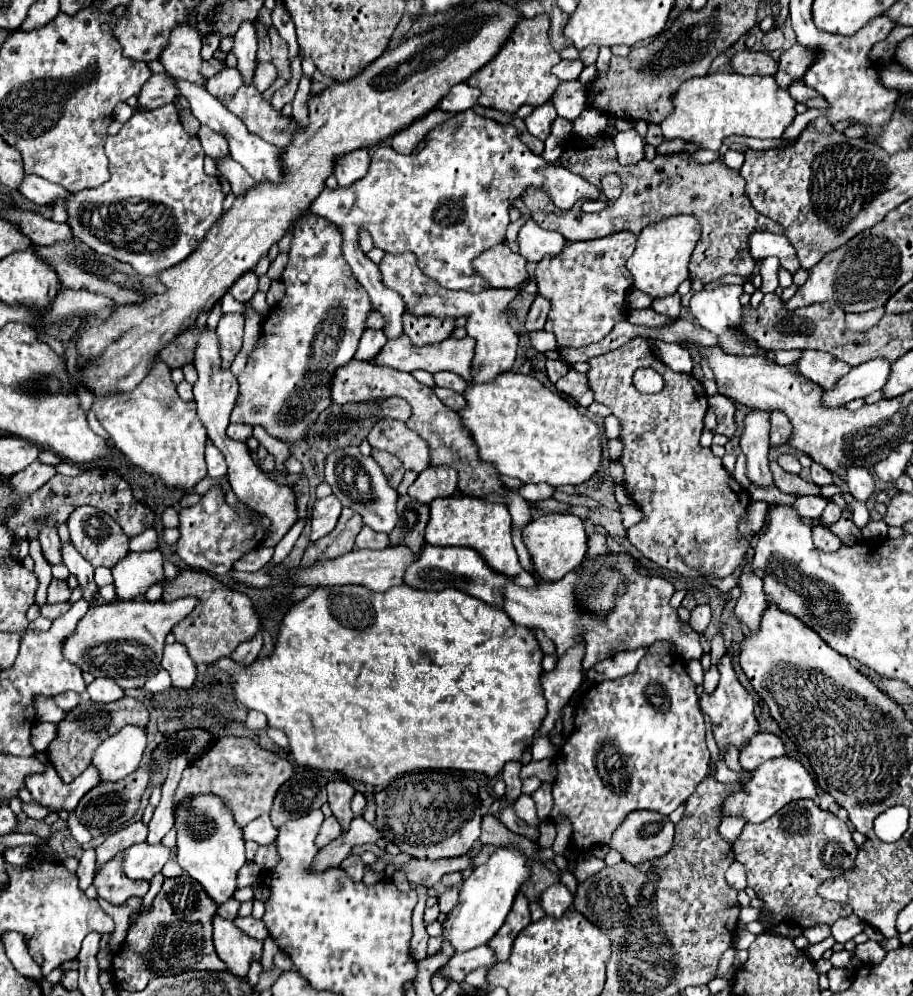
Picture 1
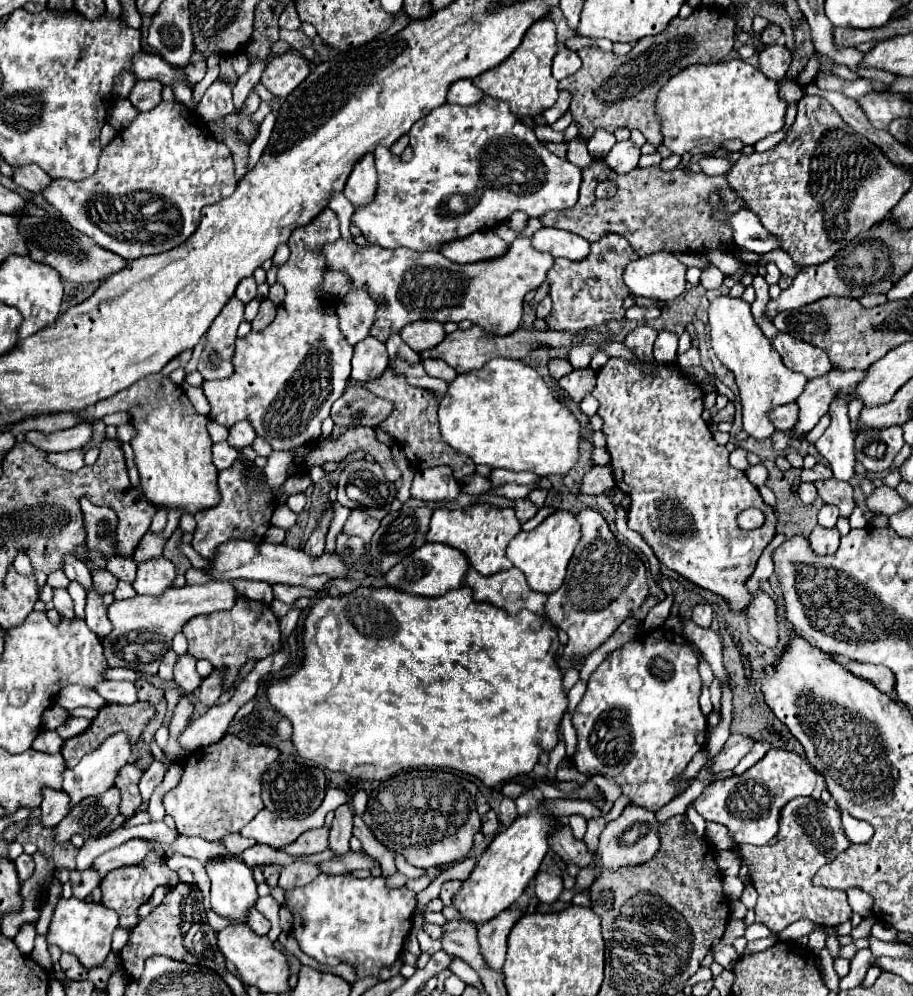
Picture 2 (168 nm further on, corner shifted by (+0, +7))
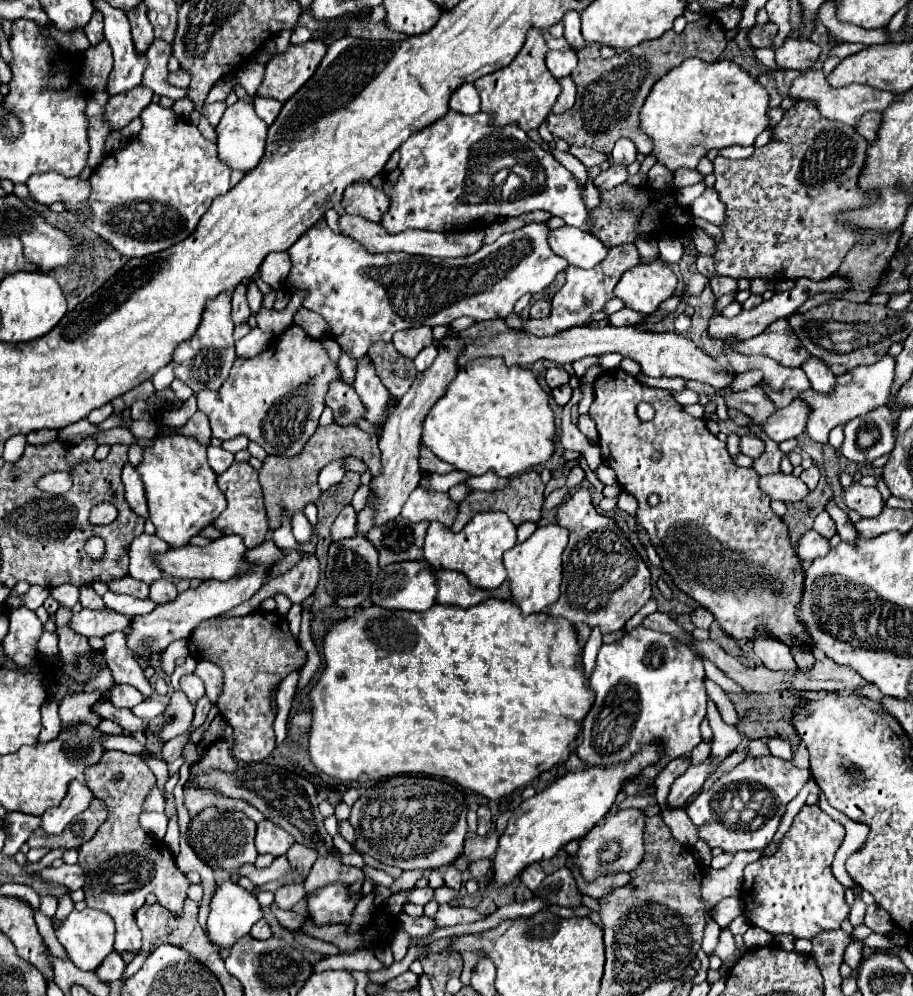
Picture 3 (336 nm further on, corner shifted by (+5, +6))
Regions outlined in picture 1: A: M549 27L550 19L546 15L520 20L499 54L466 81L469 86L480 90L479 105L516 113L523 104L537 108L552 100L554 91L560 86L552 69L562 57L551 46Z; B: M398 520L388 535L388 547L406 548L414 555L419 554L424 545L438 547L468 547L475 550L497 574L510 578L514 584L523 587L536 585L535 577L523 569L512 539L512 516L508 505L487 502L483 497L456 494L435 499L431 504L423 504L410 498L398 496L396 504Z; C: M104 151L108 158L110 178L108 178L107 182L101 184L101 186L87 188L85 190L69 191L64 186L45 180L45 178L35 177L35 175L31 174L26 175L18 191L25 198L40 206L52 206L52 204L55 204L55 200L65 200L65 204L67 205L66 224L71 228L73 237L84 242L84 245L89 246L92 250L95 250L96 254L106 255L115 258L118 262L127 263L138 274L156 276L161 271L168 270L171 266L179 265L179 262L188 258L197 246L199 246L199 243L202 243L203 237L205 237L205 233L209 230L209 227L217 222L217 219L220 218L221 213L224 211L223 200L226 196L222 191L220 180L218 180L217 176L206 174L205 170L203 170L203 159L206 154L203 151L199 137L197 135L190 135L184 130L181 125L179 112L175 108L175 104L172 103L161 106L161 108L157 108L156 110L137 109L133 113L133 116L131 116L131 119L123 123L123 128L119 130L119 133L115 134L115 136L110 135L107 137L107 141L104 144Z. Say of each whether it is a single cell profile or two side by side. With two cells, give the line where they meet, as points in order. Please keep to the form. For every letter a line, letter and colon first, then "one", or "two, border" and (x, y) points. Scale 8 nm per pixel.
A: one
B: two, border (428, 505), (429, 517), (424, 531), (426, 543)
C: one

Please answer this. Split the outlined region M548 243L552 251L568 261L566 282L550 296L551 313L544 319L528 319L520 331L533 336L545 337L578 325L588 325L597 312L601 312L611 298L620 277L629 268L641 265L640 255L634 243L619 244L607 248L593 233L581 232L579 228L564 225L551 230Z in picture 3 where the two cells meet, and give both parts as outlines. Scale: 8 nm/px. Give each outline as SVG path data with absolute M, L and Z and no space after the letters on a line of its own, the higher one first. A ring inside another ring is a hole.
M568 225L551 230L548 243L555 254L568 261L568 265L583 269L601 264L609 254L609 248L593 233L581 232Z
M634 243L619 244L609 249L606 259L597 264L594 268L583 269L569 265L566 268L566 282L555 293L550 296L551 313L544 319L528 319L520 331L532 334L533 336L545 337L567 330L578 325L588 325L597 312L601 312L611 298L613 291L619 283L620 277L629 268L641 265L640 255Z

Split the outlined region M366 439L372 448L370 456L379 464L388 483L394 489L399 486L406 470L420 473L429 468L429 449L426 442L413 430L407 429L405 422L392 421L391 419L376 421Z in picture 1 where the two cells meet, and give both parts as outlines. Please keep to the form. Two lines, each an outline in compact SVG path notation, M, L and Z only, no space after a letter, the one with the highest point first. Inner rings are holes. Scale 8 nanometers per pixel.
M391 419L376 421L366 439L372 449L396 456L406 470L420 473L429 468L426 442L413 430L407 429L405 422Z
M372 449L370 456L373 457L373 460L379 464L383 473L385 473L385 477L390 486L396 489L402 481L406 471L402 462L400 462L396 456L388 454L388 452L384 452L384 450Z

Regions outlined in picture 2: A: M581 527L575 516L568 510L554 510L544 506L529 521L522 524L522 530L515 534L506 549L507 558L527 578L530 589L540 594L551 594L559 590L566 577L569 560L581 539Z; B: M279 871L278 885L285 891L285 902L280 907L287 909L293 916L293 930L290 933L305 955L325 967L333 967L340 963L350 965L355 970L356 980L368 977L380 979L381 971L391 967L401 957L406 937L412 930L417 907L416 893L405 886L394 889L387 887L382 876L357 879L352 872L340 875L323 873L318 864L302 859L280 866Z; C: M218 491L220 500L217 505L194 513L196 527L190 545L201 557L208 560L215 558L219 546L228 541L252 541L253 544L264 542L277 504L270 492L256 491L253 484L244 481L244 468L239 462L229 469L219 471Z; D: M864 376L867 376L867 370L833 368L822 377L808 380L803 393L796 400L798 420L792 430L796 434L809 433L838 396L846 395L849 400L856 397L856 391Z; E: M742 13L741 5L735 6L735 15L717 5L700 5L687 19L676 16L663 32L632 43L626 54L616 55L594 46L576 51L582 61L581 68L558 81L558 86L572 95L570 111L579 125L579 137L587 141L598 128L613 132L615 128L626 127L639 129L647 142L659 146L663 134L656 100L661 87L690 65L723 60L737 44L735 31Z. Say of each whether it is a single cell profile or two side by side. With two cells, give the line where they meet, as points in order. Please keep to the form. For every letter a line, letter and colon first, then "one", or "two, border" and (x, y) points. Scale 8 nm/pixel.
A: two, border (554, 511), (532, 529), (522, 530)
B: two, border (321, 872), (306, 884), (294, 886), (285, 891)
C: one
D: one
E: one

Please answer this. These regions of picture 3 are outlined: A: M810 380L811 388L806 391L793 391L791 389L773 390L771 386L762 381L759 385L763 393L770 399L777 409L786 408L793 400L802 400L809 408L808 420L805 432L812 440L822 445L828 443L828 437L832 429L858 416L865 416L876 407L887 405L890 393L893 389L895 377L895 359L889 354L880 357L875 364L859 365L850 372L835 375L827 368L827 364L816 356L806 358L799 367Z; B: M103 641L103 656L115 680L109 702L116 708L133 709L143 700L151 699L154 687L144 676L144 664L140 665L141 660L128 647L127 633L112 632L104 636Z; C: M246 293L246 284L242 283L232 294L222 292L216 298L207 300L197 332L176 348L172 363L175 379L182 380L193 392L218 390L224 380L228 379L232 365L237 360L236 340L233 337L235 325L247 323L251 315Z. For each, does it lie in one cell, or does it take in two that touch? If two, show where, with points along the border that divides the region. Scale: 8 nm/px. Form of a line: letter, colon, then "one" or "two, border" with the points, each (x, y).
A: two, border (835, 375), (835, 382), (828, 394), (815, 391), (811, 386)
B: two, border (115, 684), (129, 684), (137, 689), (144, 699)
C: two, border (232, 294), (230, 296), (230, 317), (235, 324)

